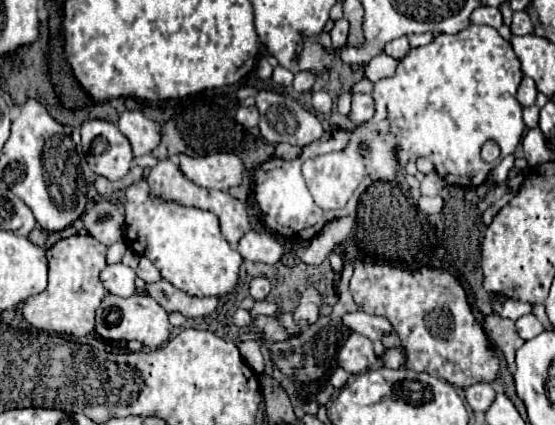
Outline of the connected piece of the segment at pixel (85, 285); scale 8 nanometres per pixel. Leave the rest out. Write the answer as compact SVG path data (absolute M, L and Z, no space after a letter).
M74 235L60 239L46 251L48 259L48 287L28 297L22 315L24 319L42 331L56 331L62 335L82 337L94 331L94 311L98 309L106 289L100 281L100 271L106 267L106 245L90 235Z

